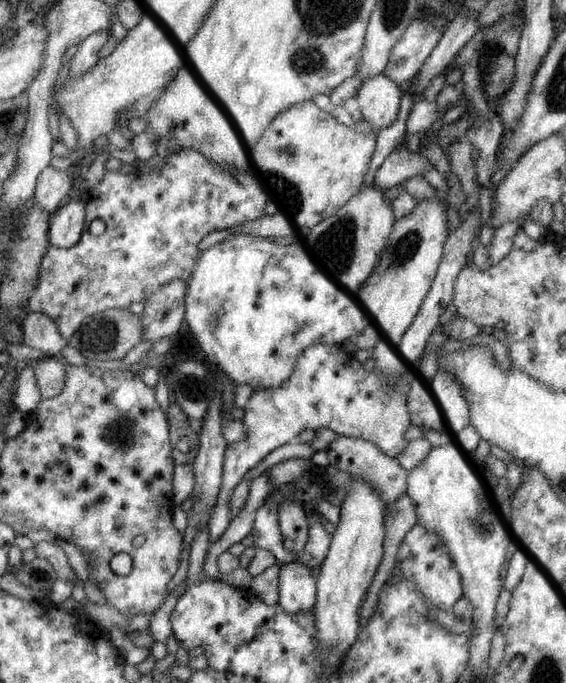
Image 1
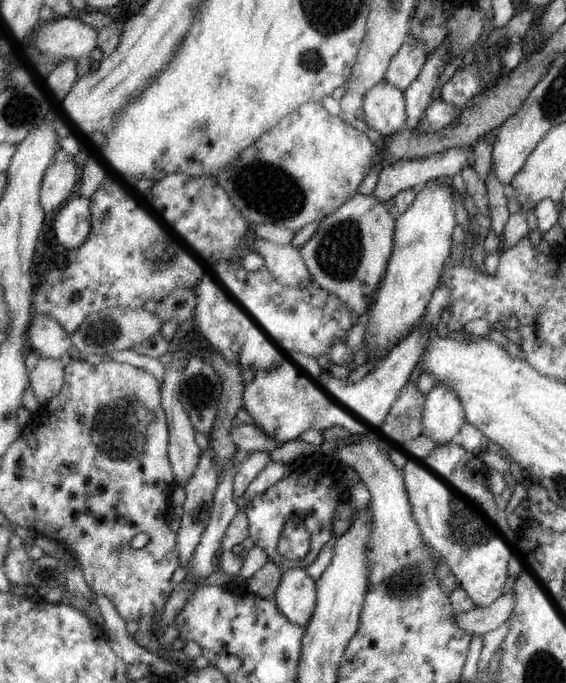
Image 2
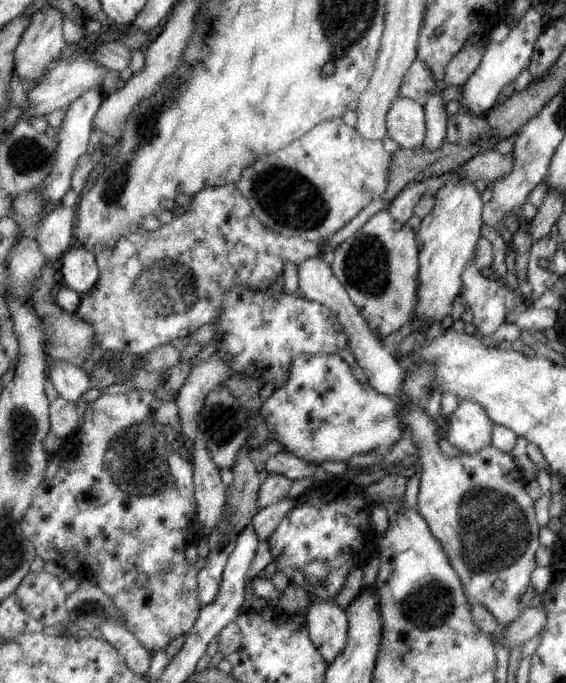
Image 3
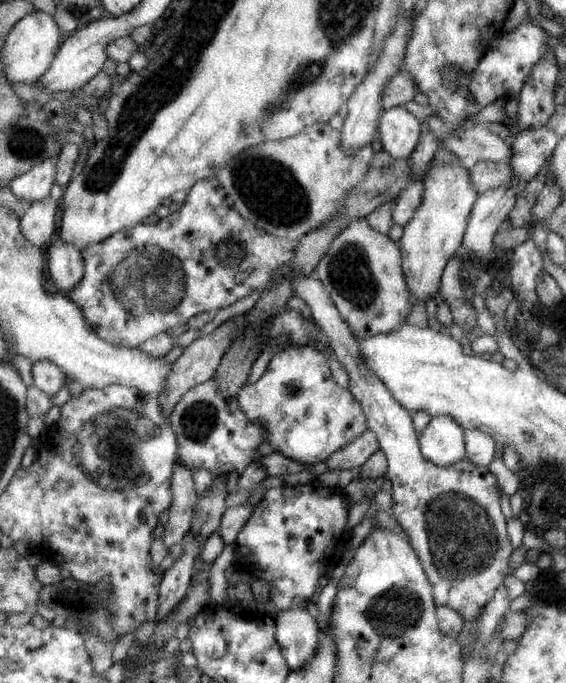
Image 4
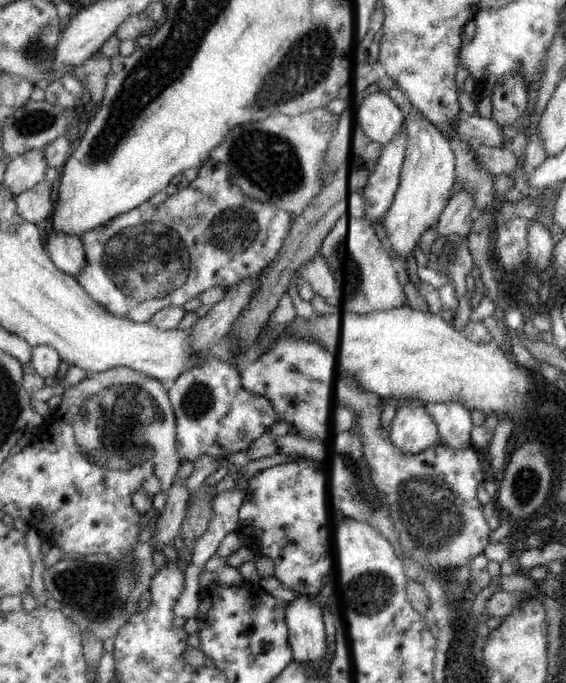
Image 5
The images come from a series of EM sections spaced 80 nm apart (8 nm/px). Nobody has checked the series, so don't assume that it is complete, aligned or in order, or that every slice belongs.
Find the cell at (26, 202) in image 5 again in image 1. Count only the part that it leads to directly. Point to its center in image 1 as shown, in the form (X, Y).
(55, 186)

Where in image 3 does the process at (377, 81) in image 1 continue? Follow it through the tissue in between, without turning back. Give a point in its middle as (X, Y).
(408, 123)

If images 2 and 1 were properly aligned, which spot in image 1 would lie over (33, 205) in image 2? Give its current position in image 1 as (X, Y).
(27, 212)

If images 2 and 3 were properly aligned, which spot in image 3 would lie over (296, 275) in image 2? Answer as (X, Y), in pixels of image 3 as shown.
(325, 285)

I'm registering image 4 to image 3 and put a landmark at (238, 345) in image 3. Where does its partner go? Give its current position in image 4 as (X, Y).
(218, 341)

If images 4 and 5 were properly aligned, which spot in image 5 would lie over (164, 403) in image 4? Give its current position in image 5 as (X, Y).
(163, 381)

